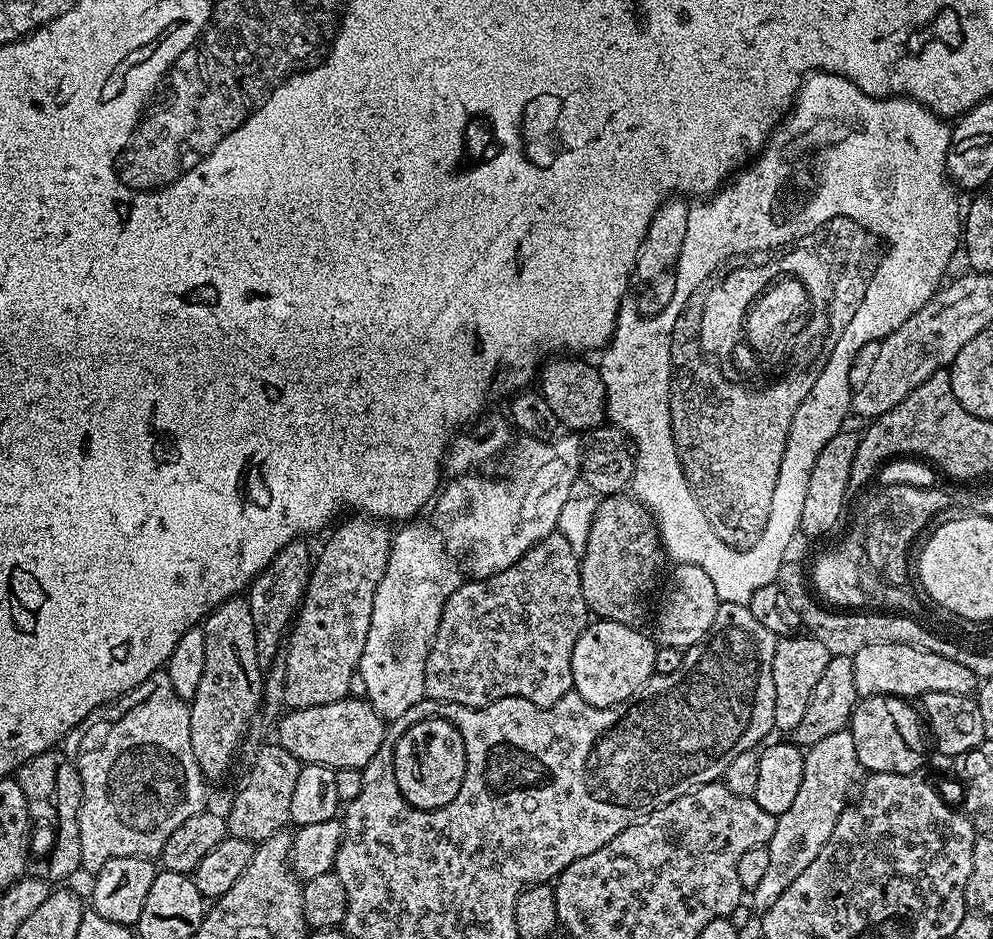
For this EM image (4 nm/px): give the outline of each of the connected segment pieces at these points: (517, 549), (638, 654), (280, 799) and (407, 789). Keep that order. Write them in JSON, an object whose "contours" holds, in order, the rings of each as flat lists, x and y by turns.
{"contours":[[[560,434,551,442,521,435,519,440,520,465,513,470,509,480,465,474,449,479,449,484,447,481,439,489,434,500,434,528,439,539,449,553,472,552,471,575,476,578,491,576,499,569,514,566,522,554,557,531,562,506,573,499,572,487,582,476,586,452,580,449,579,435]],[[593,619,584,633,574,642,574,654,572,655,572,687,577,694,590,706,609,708,615,704,621,704,623,700,630,700,637,695,640,687,654,675,654,654,657,645,651,639,644,637,645,633,639,628,631,628,622,622,613,620]],[[279,742,264,744,256,752,232,805,226,811,228,835,243,840,259,842,270,838,276,832,283,832,290,824,290,801,294,785,298,782,301,763]],[[432,717,412,724,393,748,399,792,418,809,440,809,454,800,465,777,465,742,446,719]]]}

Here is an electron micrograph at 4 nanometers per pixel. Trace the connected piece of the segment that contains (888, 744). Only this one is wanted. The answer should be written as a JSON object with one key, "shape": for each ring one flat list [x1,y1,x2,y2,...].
{"shape":[[865,696,857,699,850,721,850,731,854,738,854,751,858,753,858,762,865,773,916,774,921,771,920,767,924,764,923,754,911,744,904,732,894,704,896,704,896,700,892,696]]}

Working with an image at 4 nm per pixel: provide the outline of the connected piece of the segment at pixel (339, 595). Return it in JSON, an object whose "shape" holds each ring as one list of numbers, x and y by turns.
{"shape":[[371,517,348,519,315,557,308,588,286,640,282,663,286,674,284,703,289,709,326,706,345,699,353,691,350,676,360,667,374,594,390,558,392,532,385,523]]}

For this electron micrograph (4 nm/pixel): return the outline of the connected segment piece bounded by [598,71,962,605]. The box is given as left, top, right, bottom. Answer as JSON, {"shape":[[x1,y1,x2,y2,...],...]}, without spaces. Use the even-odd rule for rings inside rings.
{"shape":[[818,71,805,76,790,111,773,128,767,144,760,149,755,159,743,170,737,171,734,178,729,179,711,199,701,199,689,207,686,239,682,242,682,250,678,254,674,269,676,281,670,302,666,302,666,306,657,316,643,317,635,310,621,310,616,316,616,329,612,331,612,338,603,349,604,357,598,360,598,367,602,382,606,386,607,419,613,420,636,443,635,499,655,518,667,559,676,564,689,564,706,570,706,575,710,577,710,582,714,582,714,590,718,590,718,598,723,603,747,605,754,590,777,583,780,567,789,555,788,547,800,532,802,505,806,499,803,492,780,494,784,488,784,480,788,485,801,489,810,486,810,470,814,470,814,462,818,462,822,446,826,446,826,442,830,442,834,434,842,431,845,427,844,419,850,416,854,391,852,367,856,364,856,355,867,344,875,345,878,338,898,330,898,326,902,326,906,318,922,310,926,301,938,291,938,285,932,278,922,278,914,270,914,264,908,262,910,250,906,248,906,226,886,222,884,218,892,220,894,208,898,208,916,214,922,212,926,218,926,226,934,226,934,218,950,218,953,202,954,208,962,208,957,189,948,179,946,166,946,154,952,141,949,121,937,116,917,100,906,96,868,96,845,76,835,76,829,72],[669,364,700,364,700,396,692,396,696,404,688,404,688,408,676,408,676,404,672,404,672,412,680,412,680,416,692,416,692,424,675,424,671,427,668,421],[766,514,770,514,772,518,768,531,762,540,756,540,766,520],[716,532,726,540,718,540]]}

